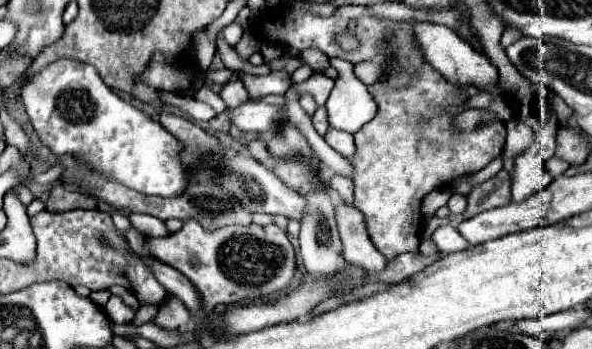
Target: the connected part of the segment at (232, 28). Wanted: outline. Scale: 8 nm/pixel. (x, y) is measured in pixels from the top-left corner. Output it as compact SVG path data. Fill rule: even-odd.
M234 22L221 30L218 33L217 38L223 38L224 40L227 40L231 46L235 46L235 44L241 40L243 33L244 29L242 26Z

